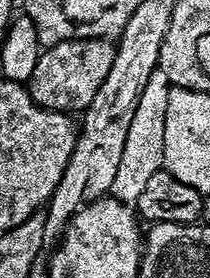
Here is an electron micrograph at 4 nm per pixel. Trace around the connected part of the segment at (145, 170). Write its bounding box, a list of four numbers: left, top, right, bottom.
[112,69,171,205]

